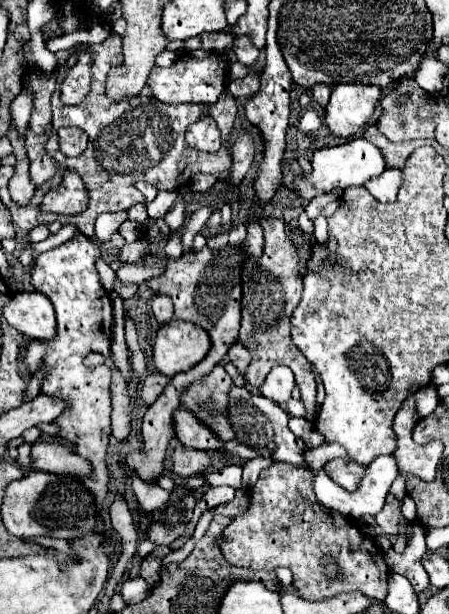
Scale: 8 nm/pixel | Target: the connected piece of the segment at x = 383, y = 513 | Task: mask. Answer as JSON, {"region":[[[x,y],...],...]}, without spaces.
{"region":[[[389,493],[385,507],[375,515],[375,521],[379,523],[379,527],[383,529],[383,533],[387,535],[397,535],[397,521],[399,521],[399,501]]]}

